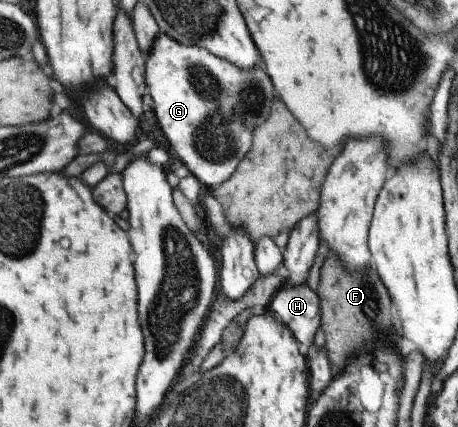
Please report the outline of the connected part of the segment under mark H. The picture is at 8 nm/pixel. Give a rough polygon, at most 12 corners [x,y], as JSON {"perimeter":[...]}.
{"perimeter":[[283,283],[266,311],[299,344],[311,346],[320,327],[316,292]]}

